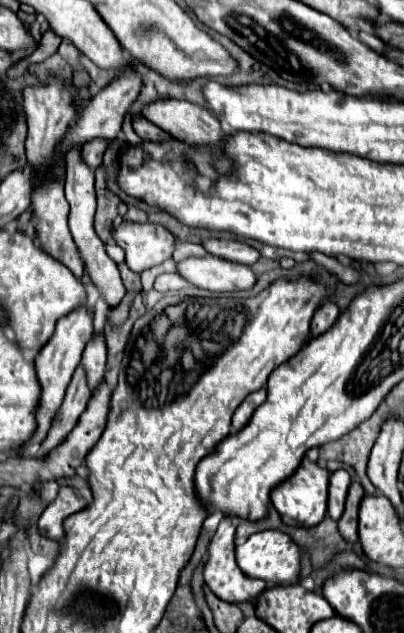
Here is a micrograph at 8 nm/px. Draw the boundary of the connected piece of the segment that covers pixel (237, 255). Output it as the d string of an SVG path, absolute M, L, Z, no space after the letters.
M204 238L200 244L212 256L218 256L230 262L238 262L238 264L246 264L246 266L254 264L260 258L256 248L248 246L246 242L232 240L232 238Z

